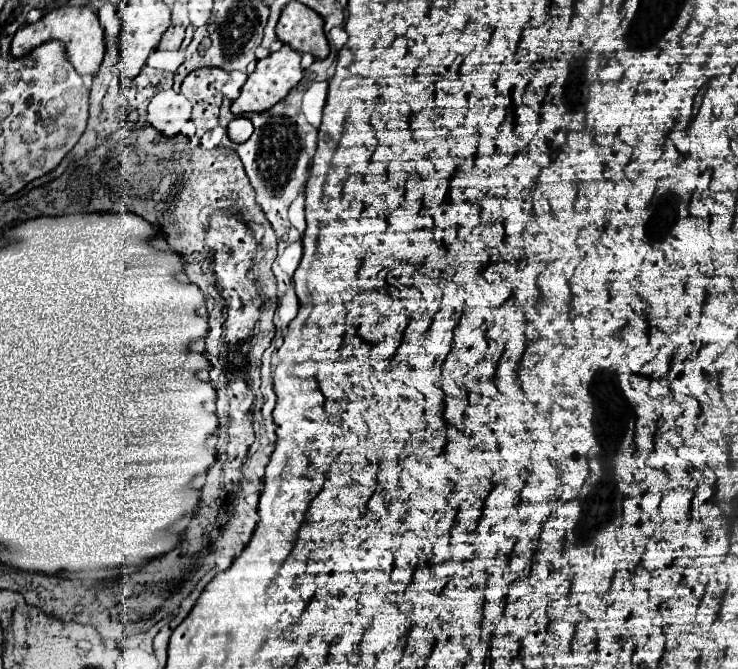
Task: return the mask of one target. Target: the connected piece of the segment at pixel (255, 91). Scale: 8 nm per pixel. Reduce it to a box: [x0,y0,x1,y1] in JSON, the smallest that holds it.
[230,46,304,116]

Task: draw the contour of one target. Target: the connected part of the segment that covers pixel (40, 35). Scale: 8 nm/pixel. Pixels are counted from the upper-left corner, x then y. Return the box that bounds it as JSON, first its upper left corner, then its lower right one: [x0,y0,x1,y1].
[10,6,104,76]

